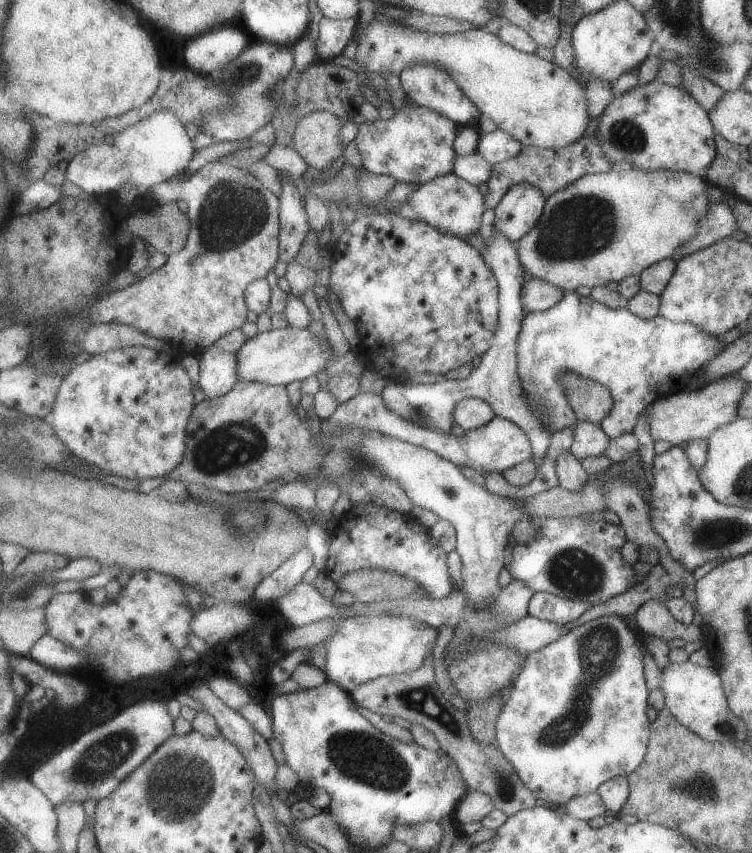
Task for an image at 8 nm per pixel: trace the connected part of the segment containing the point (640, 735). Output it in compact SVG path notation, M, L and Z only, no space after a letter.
M604 615L574 628L558 642L551 644L541 651L529 654L528 662L523 673L510 688L511 697L503 708L497 724L499 747L514 763L523 781L532 789L536 798L544 799L550 806L566 806L572 799L590 795L614 777L626 777L643 763L650 750L651 724L646 716L648 708L648 689L646 688L646 661L644 660L645 646L642 632L636 633L636 628L628 622L628 618L620 615Z

